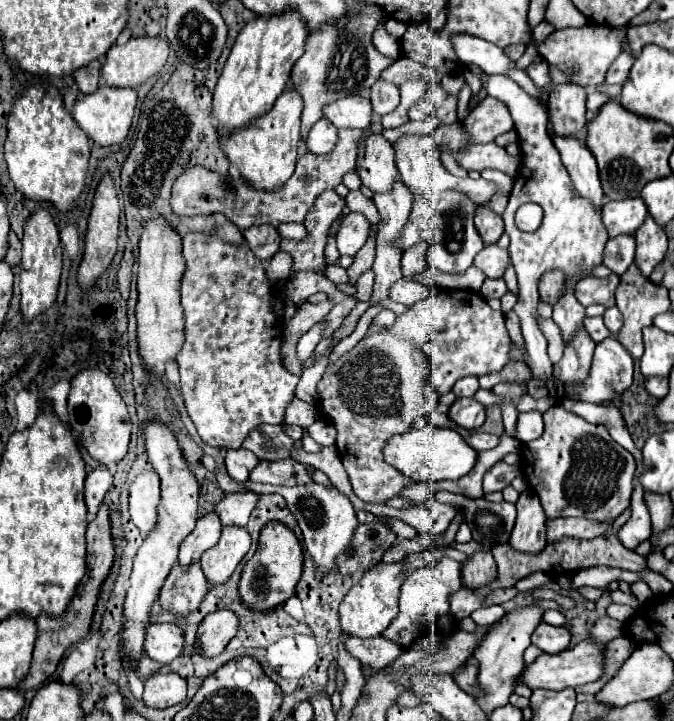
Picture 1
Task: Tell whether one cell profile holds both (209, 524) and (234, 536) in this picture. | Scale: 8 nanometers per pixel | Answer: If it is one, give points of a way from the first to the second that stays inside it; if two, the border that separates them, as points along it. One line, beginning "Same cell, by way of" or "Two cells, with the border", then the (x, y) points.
Two cells, with the border (200, 562), (202, 555), (212, 547), (215, 547), (216, 543), (220, 540), (223, 527)

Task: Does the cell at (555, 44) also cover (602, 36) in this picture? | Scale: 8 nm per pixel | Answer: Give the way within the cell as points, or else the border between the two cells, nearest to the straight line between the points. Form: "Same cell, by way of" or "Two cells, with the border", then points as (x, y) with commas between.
Same cell, by way of (580, 46)

